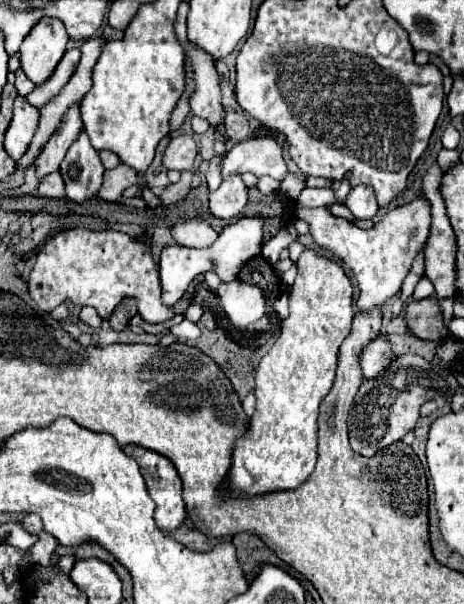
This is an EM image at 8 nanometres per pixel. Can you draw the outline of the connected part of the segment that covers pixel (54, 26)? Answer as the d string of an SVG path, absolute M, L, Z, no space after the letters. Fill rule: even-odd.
M42 18L42 22L38 22L24 38L20 46L20 62L22 70L36 86L52 76L56 64L66 52L66 44L66 28L56 18Z

